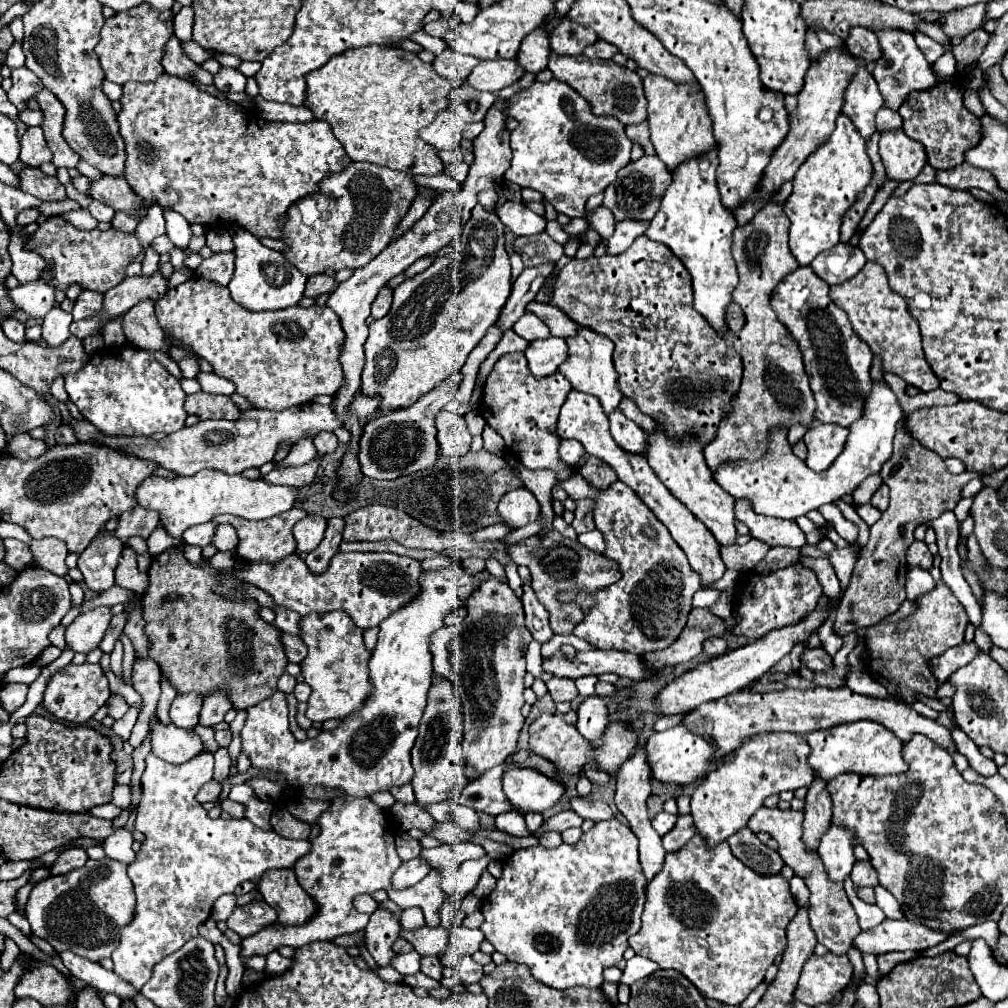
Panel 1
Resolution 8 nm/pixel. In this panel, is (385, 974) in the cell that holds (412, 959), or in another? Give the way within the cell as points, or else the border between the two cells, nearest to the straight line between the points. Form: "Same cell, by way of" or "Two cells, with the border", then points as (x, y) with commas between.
Two cells, with the border (391, 967), (395, 968), (399, 973), (401, 973), (401, 975), (405, 976)

